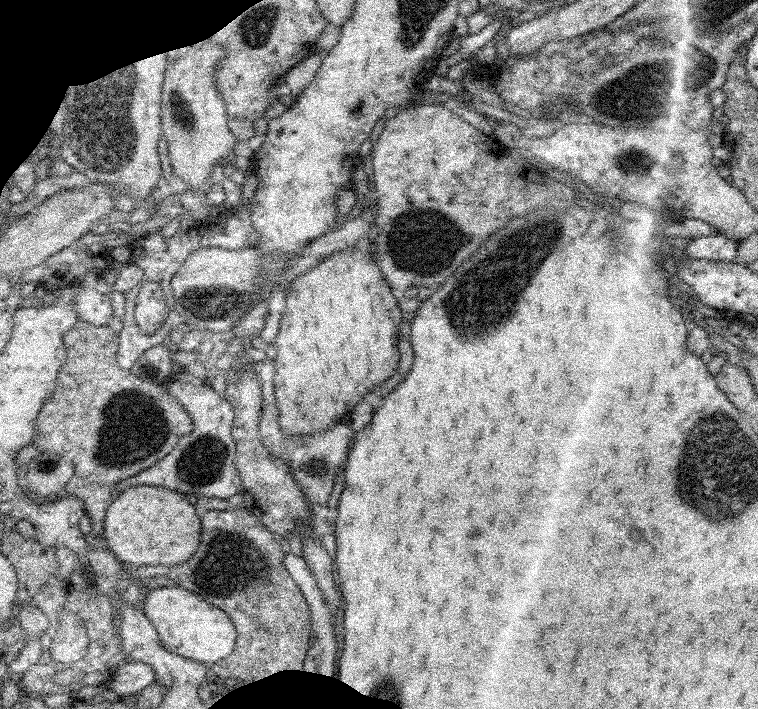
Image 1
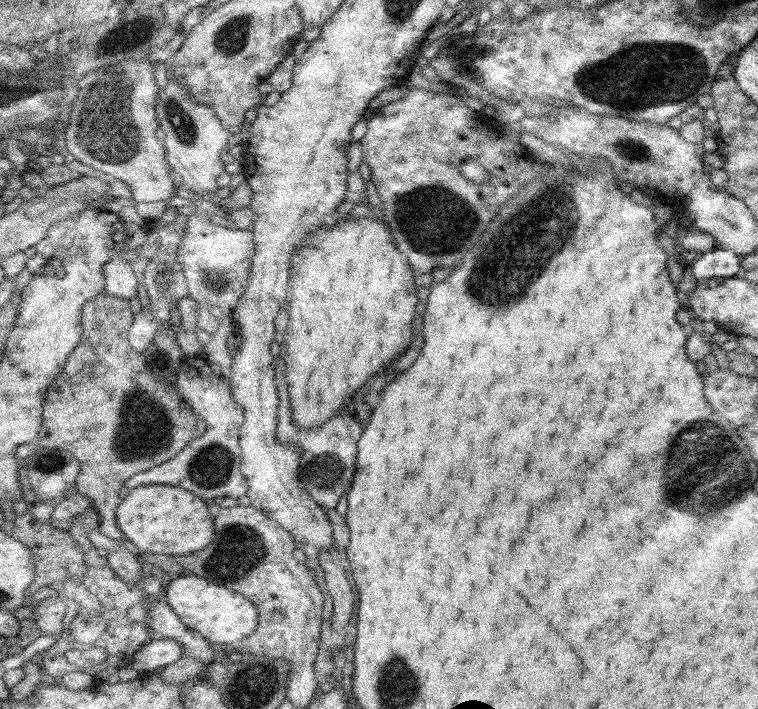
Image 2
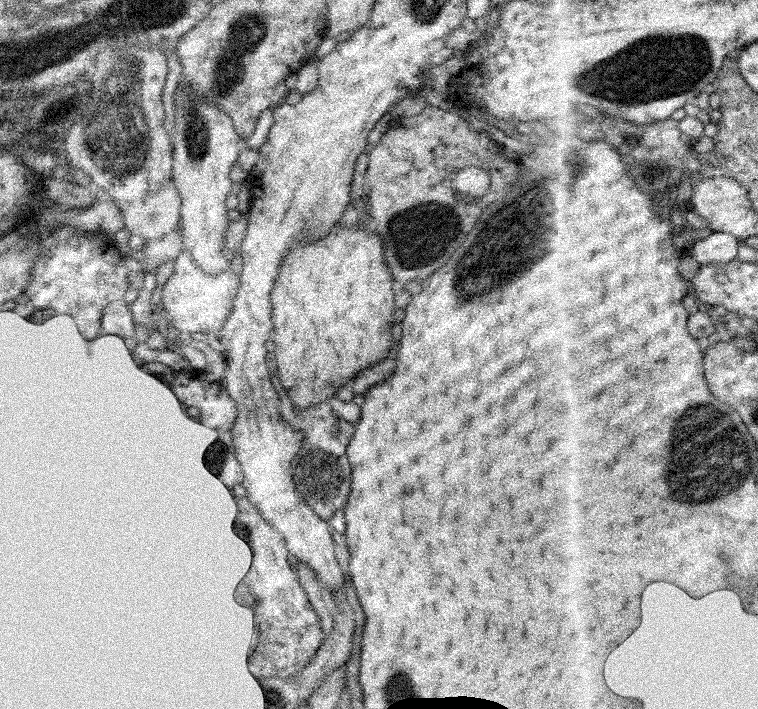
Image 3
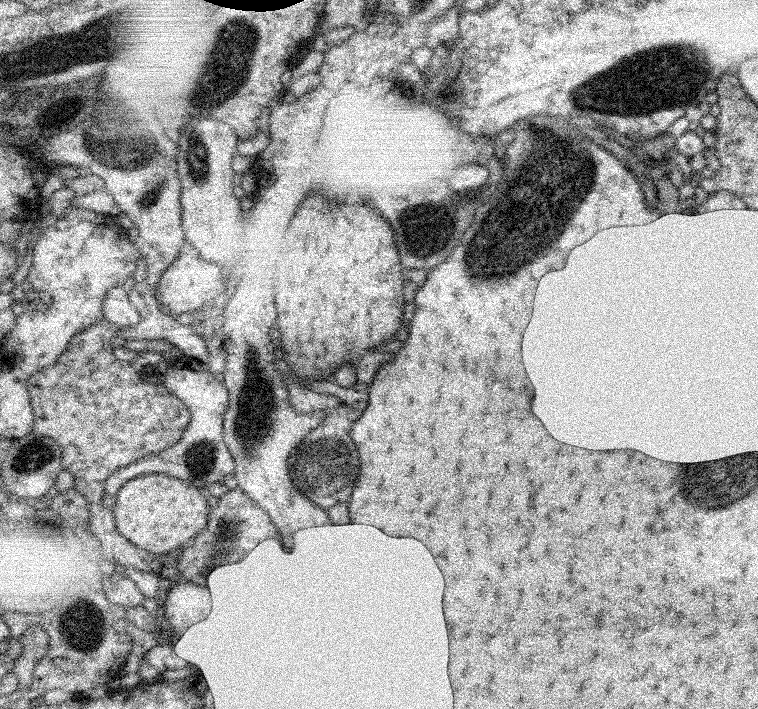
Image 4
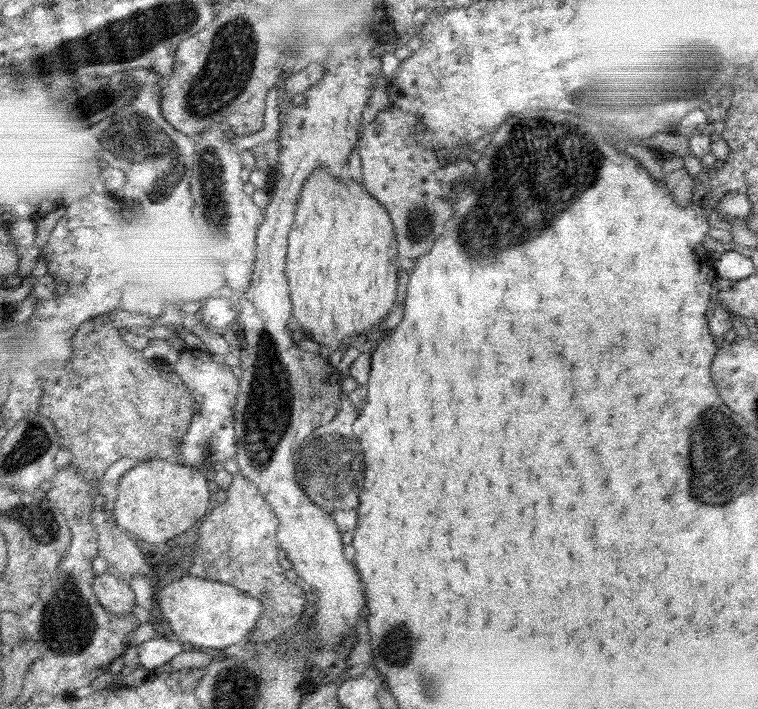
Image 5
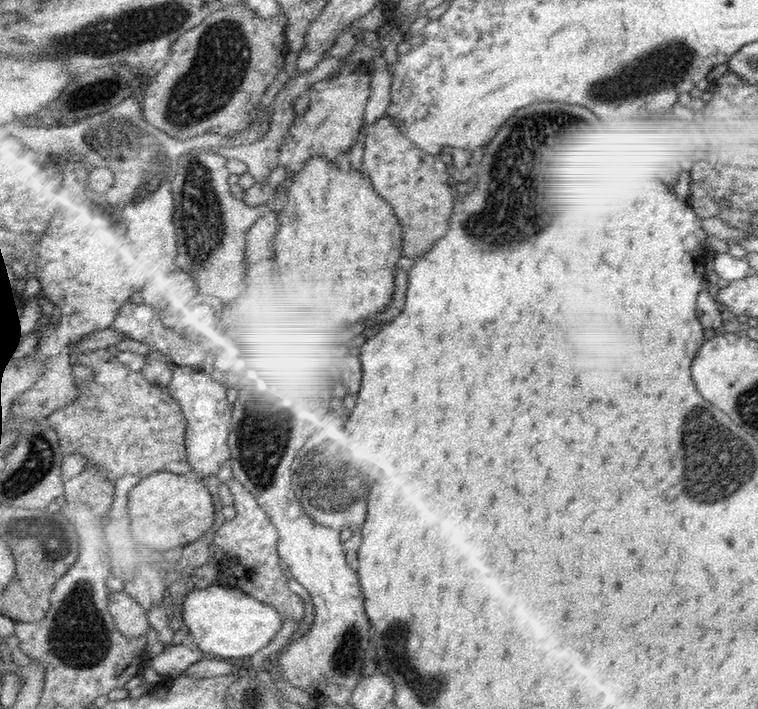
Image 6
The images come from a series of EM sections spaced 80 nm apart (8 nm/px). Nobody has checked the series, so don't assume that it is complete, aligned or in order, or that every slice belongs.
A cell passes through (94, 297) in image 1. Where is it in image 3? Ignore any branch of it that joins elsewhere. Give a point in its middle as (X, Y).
(118, 321)

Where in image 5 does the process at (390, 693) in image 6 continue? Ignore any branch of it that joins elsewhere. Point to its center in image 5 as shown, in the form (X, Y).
(359, 694)

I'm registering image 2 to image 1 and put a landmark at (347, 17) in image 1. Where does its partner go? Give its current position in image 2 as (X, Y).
(327, 10)

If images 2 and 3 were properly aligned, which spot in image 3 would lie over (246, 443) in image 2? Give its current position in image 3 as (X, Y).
(243, 433)

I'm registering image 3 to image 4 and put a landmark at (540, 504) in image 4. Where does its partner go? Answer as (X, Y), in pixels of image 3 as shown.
(531, 524)

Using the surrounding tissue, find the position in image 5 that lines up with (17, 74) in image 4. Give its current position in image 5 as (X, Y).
(32, 76)

